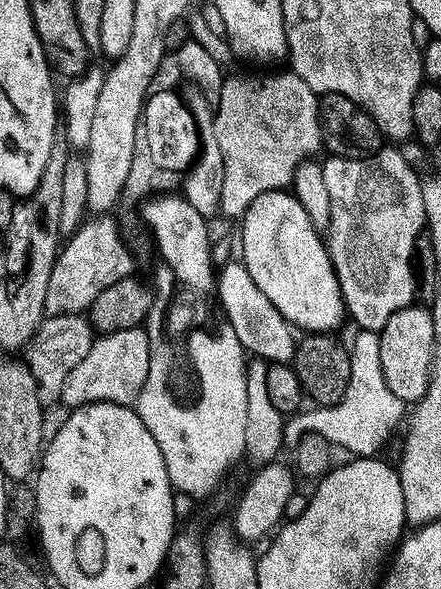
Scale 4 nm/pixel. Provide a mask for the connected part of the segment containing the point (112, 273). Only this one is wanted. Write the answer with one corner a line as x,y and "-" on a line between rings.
107,213
88,218
62,244
49,276
44,309
47,315
78,315
86,312
97,296
105,293
109,285
128,278
135,267
135,259
119,236
119,227

